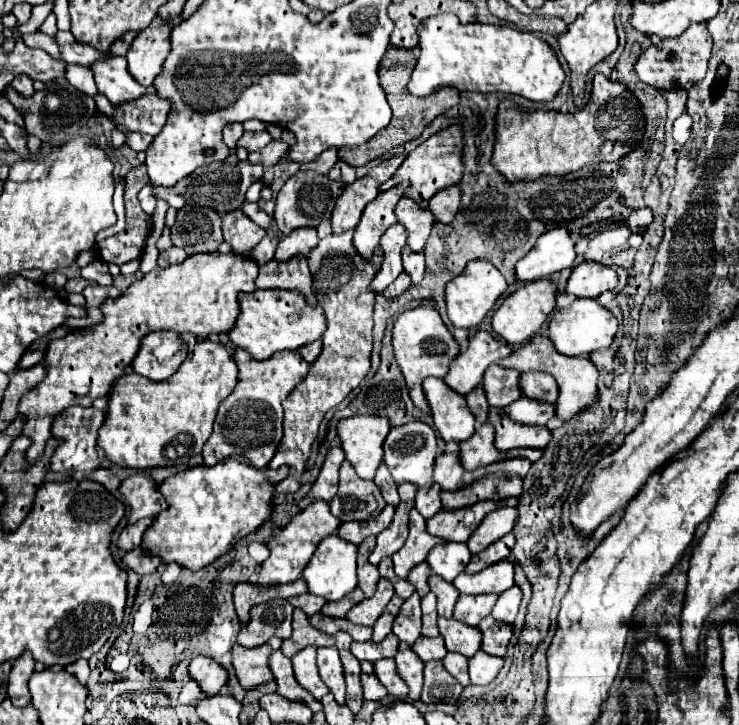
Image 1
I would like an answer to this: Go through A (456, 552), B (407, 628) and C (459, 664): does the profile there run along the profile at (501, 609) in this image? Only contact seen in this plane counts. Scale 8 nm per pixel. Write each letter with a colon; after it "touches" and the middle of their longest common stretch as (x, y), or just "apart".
A: apart
B: apart
C: apart

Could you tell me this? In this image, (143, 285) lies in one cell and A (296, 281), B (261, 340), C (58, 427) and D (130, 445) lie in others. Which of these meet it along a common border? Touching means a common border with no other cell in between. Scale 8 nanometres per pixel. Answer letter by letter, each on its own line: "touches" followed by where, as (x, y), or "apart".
A: touches (257, 277)
B: touches (240, 307)
C: touches (64, 410)
D: touches (114, 382)

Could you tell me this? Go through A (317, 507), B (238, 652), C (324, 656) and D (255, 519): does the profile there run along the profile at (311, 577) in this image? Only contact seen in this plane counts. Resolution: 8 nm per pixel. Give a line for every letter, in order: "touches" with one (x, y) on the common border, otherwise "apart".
A: touches (314, 550)
B: apart
C: apart
D: apart

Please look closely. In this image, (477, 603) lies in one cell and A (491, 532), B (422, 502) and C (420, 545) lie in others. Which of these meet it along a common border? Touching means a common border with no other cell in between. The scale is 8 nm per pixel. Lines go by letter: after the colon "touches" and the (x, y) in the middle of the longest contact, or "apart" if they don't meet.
A: apart
B: apart
C: apart

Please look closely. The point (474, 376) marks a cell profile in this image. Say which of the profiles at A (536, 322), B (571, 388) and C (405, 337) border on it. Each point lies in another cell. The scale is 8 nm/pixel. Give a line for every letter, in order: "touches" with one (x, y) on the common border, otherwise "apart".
A: touches (504, 340)
B: touches (506, 356)
C: touches (450, 364)

